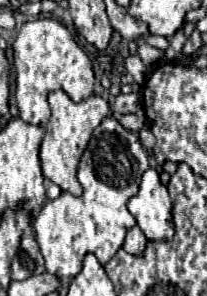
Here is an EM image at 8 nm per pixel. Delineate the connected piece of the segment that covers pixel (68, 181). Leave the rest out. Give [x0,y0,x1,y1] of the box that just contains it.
[41,91,111,195]

